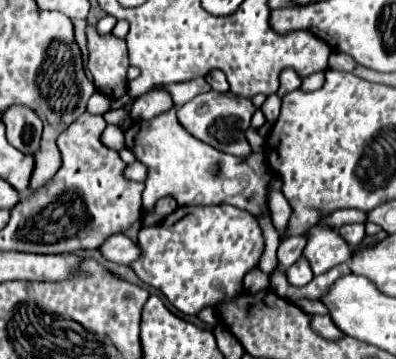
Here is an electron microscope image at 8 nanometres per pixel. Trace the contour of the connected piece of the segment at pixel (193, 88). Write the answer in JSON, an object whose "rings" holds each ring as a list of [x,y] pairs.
{"rings":[[[194,79],[194,81],[186,81],[186,83],[176,83],[176,85],[164,85],[162,89],[166,93],[170,93],[176,107],[182,107],[186,101],[194,99],[196,95],[210,91],[210,85],[206,83],[206,79]]]}

